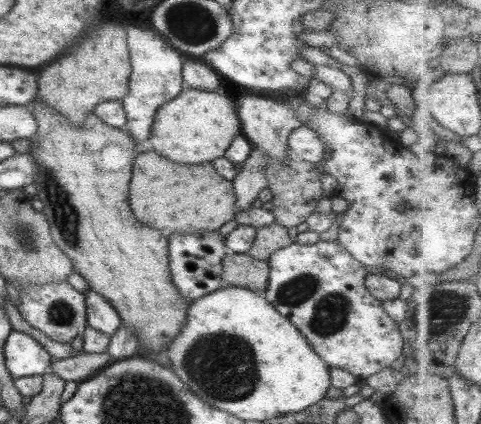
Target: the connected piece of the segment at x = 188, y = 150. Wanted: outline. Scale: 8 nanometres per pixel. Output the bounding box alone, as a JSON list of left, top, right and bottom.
[146,88,241,164]

